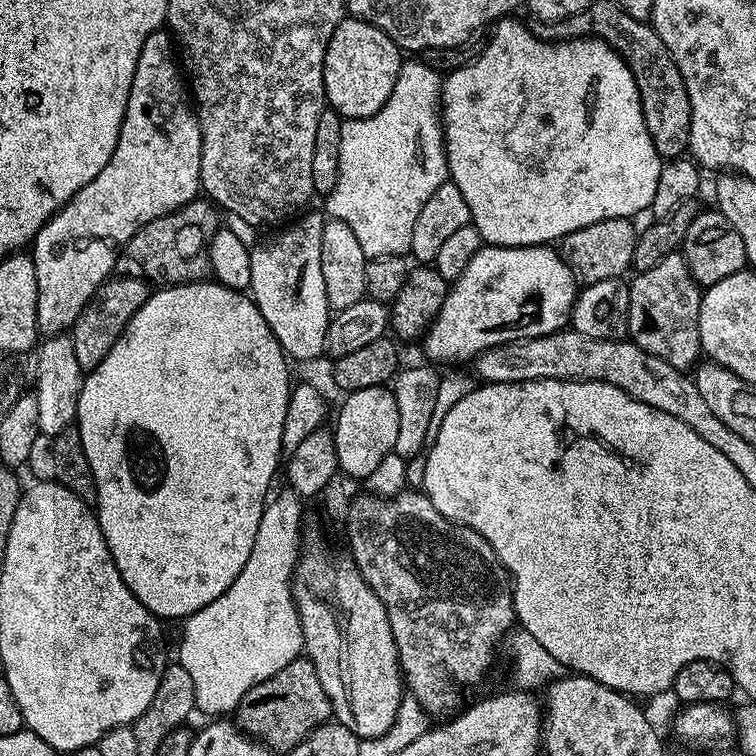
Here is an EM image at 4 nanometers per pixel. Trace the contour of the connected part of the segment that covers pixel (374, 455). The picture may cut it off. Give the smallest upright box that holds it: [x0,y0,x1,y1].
[334,386,400,481]

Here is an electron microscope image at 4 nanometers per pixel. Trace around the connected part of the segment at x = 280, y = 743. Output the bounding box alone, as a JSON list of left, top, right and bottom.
[234,658,333,754]

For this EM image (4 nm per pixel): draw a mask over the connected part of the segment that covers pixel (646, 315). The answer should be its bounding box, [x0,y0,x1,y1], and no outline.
[628,251,702,370]

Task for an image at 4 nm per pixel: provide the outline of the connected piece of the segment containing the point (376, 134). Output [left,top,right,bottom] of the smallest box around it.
[326,59,449,260]

